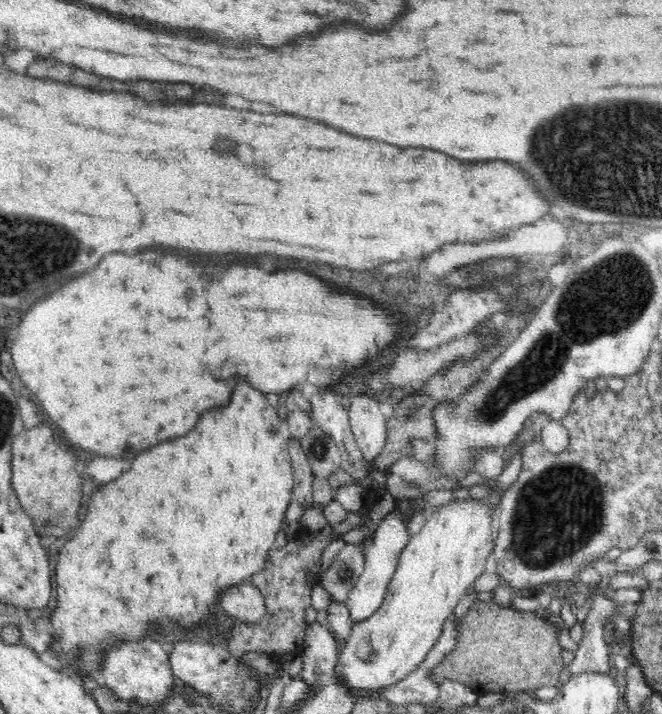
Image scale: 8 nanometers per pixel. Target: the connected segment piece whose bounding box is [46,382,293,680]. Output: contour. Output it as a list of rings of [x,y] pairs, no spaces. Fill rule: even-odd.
[[[238,382],[236,386],[234,386],[234,392],[232,392],[232,396],[230,396],[230,404],[226,404],[226,406],[222,406],[222,408],[214,408],[214,410],[208,410],[208,412],[204,412],[204,416],[198,420],[198,424],[196,424],[196,428],[192,430],[192,432],[188,432],[186,436],[180,436],[180,438],[174,438],[174,440],[168,440],[168,442],[162,442],[162,444],[158,444],[158,446],[154,446],[154,448],[150,448],[150,450],[146,450],[146,452],[142,452],[142,454],[138,454],[136,458],[134,458],[134,462],[132,462],[132,468],[128,470],[128,472],[124,472],[118,480],[112,480],[112,482],[108,482],[106,486],[100,486],[94,494],[92,494],[92,500],[90,500],[90,504],[88,504],[88,512],[86,512],[86,516],[84,516],[84,520],[82,520],[82,524],[80,524],[80,528],[78,528],[78,533],[72,536],[72,540],[68,540],[68,542],[64,545],[64,547],[59,552],[58,562],[55,570],[56,574],[56,584],[57,587],[57,608],[53,610],[53,613],[49,616],[50,622],[50,632],[53,635],[52,644],[50,644],[50,648],[46,650],[52,657],[56,658],[58,662],[64,665],[64,669],[60,671],[64,671],[68,673],[68,675],[78,678],[78,680],[82,680],[84,677],[92,677],[93,674],[97,671],[100,672],[102,667],[102,662],[104,662],[104,652],[108,647],[113,647],[117,645],[120,641],[128,640],[128,641],[137,641],[140,639],[148,638],[146,637],[150,632],[154,632],[154,624],[156,621],[159,621],[160,618],[169,618],[172,622],[176,624],[184,625],[184,627],[192,628],[193,625],[206,620],[210,616],[210,609],[208,606],[210,604],[218,604],[219,602],[219,594],[222,592],[226,592],[228,588],[232,588],[232,586],[236,586],[240,583],[248,582],[251,579],[253,574],[256,574],[260,569],[264,568],[268,560],[268,554],[271,552],[271,549],[276,545],[275,538],[277,537],[278,532],[284,530],[286,524],[285,514],[286,509],[288,508],[288,504],[290,504],[291,495],[293,494],[293,470],[291,467],[291,458],[288,452],[287,446],[287,436],[286,431],[288,429],[287,423],[280,419],[278,415],[280,409],[276,410],[270,402],[268,402],[268,398],[262,394],[262,392],[258,392],[256,388],[252,388],[248,382]]]

